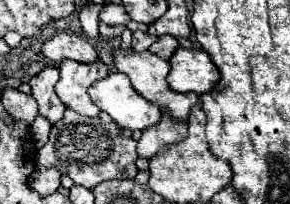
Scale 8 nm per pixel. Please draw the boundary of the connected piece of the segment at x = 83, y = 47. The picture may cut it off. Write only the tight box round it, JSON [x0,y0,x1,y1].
[42,31,98,65]

